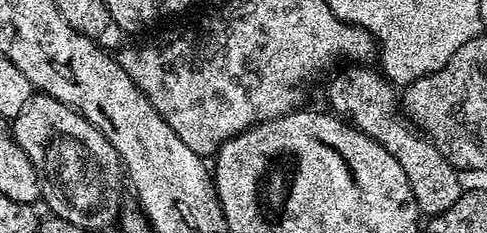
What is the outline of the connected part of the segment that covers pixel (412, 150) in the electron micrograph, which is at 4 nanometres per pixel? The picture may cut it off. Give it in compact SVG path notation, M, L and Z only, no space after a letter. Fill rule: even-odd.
M369 64L350 66L353 66L350 70L345 70L330 80L328 109L338 116L344 116L358 130L371 136L379 144L383 144L383 148L387 148L387 152L391 152L391 156L395 156L395 160L399 160L399 168L403 168L403 173L407 176L407 184L411 184L411 196L415 196L415 204L422 215L432 216L439 212L447 212L447 208L451 208L451 204L455 204L455 200L459 200L459 196L463 193L462 175L441 155L439 148L435 148L432 140L426 138L409 121L399 105L398 91L397 94L393 91L394 83L386 78L380 69L372 70Z

